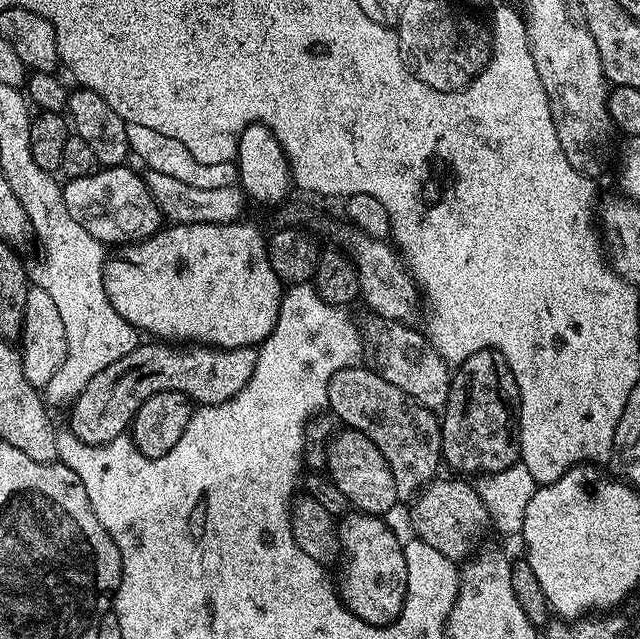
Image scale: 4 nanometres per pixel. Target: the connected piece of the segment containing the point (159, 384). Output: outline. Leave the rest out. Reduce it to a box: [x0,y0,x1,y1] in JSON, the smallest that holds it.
[69,341,260,447]

